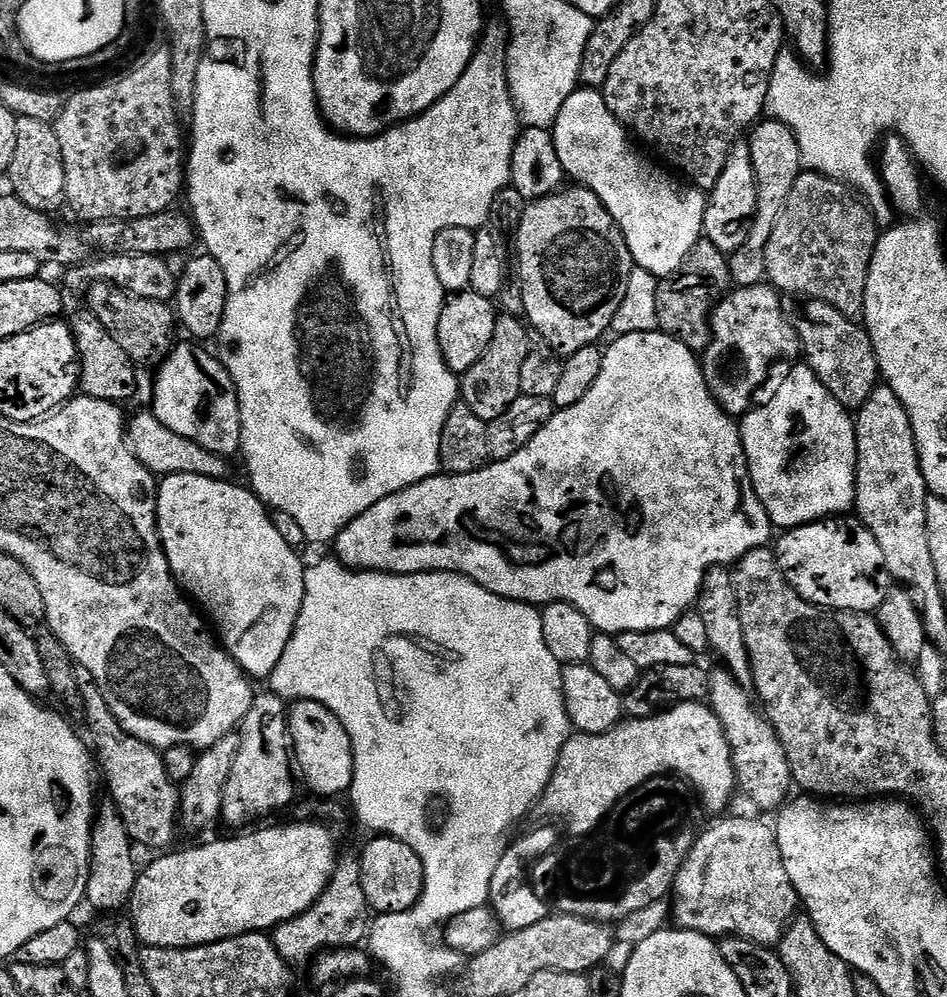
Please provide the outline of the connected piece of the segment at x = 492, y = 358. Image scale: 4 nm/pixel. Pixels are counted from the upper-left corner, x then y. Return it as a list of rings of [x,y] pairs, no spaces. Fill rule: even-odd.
[[[505,314],[497,315],[496,325],[494,326],[494,338],[490,338],[490,346],[486,346],[486,354],[470,366],[459,377],[460,396],[462,403],[470,406],[478,418],[486,422],[494,418],[502,418],[510,406],[521,395],[521,373],[525,363],[527,351],[530,350],[530,343],[527,337],[529,325],[519,316],[509,316]]]

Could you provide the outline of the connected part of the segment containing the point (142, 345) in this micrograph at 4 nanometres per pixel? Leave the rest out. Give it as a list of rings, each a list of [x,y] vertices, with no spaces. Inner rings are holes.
[[[106,282],[91,284],[86,289],[87,296],[87,311],[94,313],[98,322],[102,322],[102,326],[106,326],[106,330],[110,330],[114,342],[118,342],[118,346],[122,346],[122,350],[126,350],[126,354],[130,354],[130,358],[135,364],[159,366],[171,354],[174,341],[177,339],[175,336],[176,332],[178,333],[178,321],[175,311],[168,304],[150,298],[138,298],[134,294]]]

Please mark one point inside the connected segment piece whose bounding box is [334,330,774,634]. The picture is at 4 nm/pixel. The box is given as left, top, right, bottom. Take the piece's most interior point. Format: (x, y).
(621, 504)

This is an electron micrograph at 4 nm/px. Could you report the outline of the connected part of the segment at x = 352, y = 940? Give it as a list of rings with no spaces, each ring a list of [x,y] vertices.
[[[355,855],[339,857],[336,865],[336,873],[332,876],[332,883],[325,892],[302,915],[295,916],[293,920],[287,920],[277,928],[271,929],[272,944],[278,950],[278,954],[290,966],[296,964],[307,965],[320,952],[326,952],[329,948],[355,948],[365,943],[370,932],[370,909],[366,902],[366,894],[362,890],[360,881],[360,862]]]

